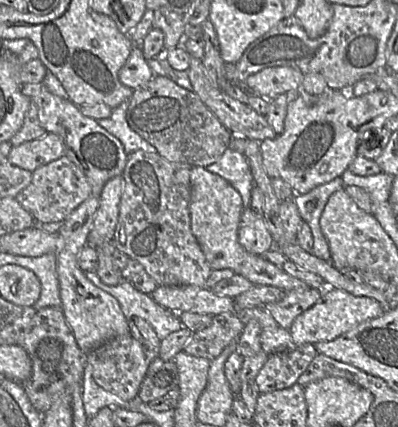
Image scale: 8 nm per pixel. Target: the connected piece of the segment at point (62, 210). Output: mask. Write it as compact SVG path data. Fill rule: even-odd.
M62 156L32 172L31 183L16 196L16 201L36 223L63 222L91 196L91 185L84 172L68 157Z

